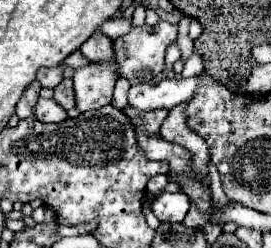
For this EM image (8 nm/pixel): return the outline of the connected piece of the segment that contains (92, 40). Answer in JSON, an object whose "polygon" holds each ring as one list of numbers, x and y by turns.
{"polygon":[[95,31,83,45,81,45,81,53,91,61,91,63,101,63,101,61,111,61,113,55,113,47,111,47,111,39,107,35,103,35,101,31]]}

